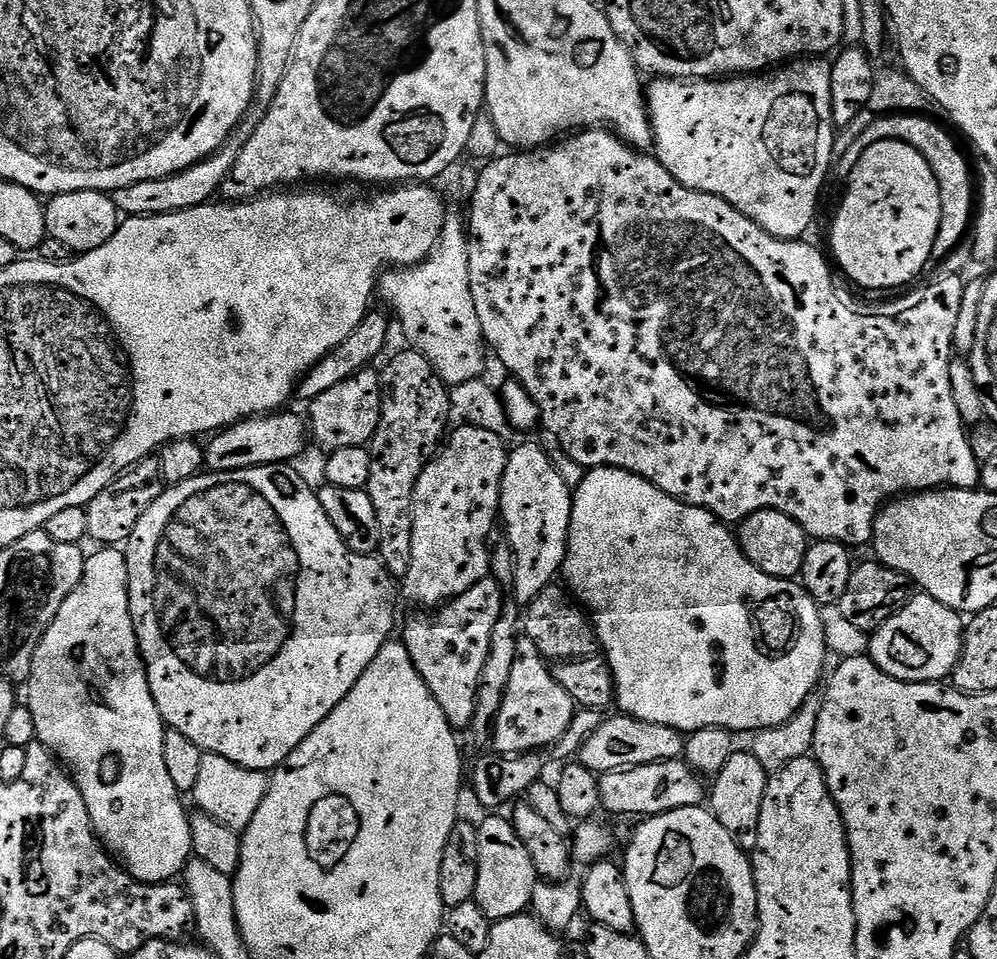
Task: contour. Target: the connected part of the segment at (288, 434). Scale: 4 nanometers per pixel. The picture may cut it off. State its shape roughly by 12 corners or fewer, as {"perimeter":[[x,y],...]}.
{"perimeter":[[239,420],[204,448],[210,472],[295,461],[306,420]]}

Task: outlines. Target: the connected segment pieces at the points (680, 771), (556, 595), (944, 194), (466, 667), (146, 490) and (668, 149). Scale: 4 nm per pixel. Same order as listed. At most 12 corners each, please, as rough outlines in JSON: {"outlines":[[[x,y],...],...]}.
{"outlines":[[[683,758],[605,772],[603,811],[647,818],[699,808]],[[563,587],[527,604],[522,632],[552,662],[597,655],[589,613]],[[884,114],[844,153],[851,174],[874,142],[901,140],[930,162],[942,198],[932,260],[974,223],[974,180],[956,140],[924,114]],[[497,580],[404,624],[422,682],[453,729],[475,714]],[[155,455],[126,469],[86,505],[88,536],[127,542],[156,500]],[[830,74],[656,78],[654,155],[780,240],[833,167]]]}

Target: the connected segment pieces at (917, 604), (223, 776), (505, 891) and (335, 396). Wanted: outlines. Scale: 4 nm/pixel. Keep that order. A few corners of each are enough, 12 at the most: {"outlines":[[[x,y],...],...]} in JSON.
{"outlines":[[[913,595],[870,636],[870,655],[908,684],[944,682],[966,620]],[[209,752],[191,799],[243,833],[269,773]],[[511,819],[479,821],[476,904],[495,922],[531,905],[538,875]],[[369,366],[318,394],[306,416],[325,453],[371,445],[381,373]]]}

